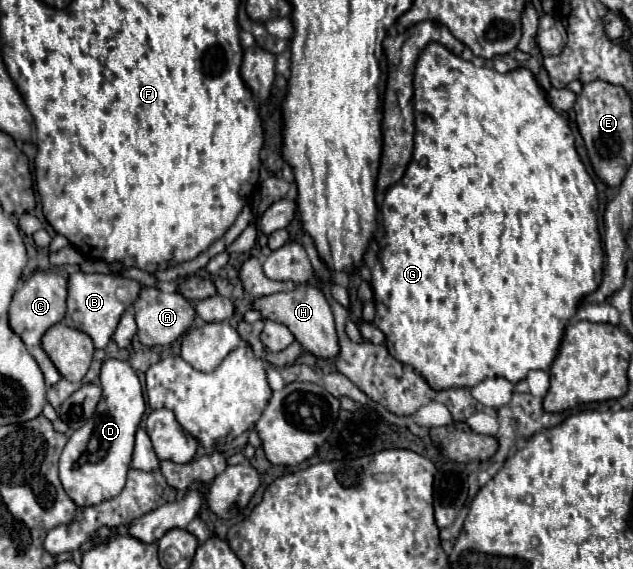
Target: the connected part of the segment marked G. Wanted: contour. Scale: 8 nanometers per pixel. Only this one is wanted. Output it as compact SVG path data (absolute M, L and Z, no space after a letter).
M431 42L425 46L417 60L413 80L413 104L415 104L415 148L413 158L405 170L405 176L387 190L381 208L383 238L379 242L379 260L371 270L371 290L375 302L373 324L385 334L385 346L389 354L413 366L433 390L445 388L471 388L485 378L505 378L513 384L523 380L529 370L549 370L565 332L565 326L577 314L577 306L589 294L593 294L603 278L604 251L601 248L597 211L597 188L585 170L585 164L577 156L575 138L569 122L551 106L547 94L541 90L533 74L525 68L499 74L487 66L473 66L449 52L443 44Z

